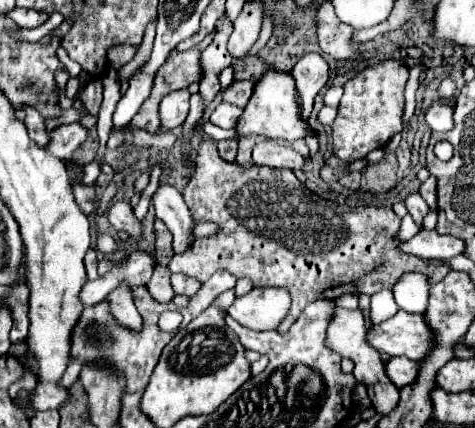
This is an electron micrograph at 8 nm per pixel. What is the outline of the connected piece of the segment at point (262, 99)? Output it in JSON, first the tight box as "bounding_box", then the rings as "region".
{"bounding_box":[236,70,314,142],"region":[[[270,70],[256,82],[256,92],[252,94],[252,100],[246,104],[244,114],[240,116],[240,120],[236,124],[238,136],[260,134],[264,138],[280,138],[286,142],[302,140],[308,134],[312,134],[314,130],[310,128],[308,120],[302,116],[300,108],[302,108],[300,96],[296,92],[296,84],[294,84],[292,76]]]}

